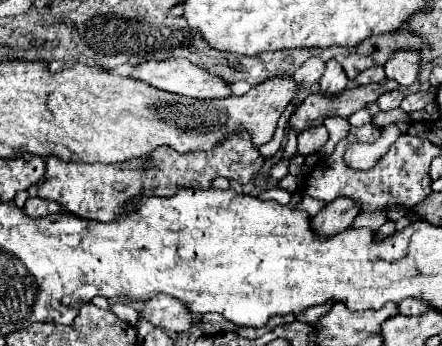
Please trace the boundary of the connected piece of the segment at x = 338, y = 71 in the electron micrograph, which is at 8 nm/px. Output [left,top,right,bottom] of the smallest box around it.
[318,60,348,96]

